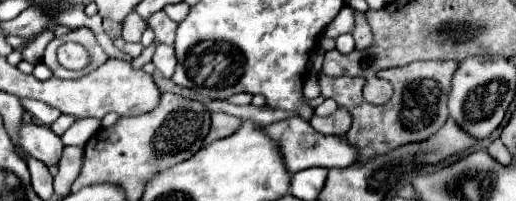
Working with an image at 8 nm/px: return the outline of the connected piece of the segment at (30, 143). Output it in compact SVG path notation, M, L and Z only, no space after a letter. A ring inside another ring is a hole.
M23 122L17 132L17 142L29 156L41 160L47 166L57 164L63 152L61 138L41 124Z

